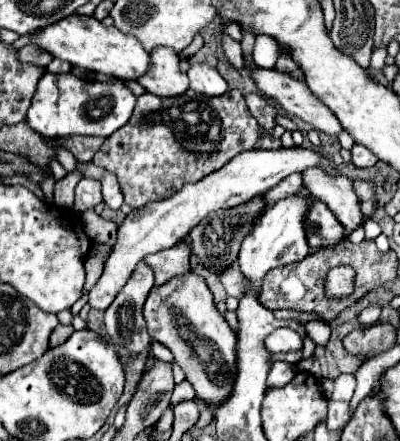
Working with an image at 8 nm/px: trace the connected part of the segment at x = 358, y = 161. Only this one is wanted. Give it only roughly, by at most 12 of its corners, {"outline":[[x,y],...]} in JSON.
{"outline":[[362,145],[352,147],[356,167],[372,167],[378,157]]}

